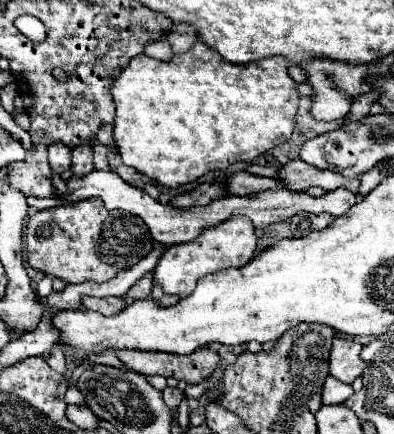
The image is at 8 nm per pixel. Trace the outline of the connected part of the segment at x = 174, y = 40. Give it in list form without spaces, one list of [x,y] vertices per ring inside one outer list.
[[[173,24],[171,30],[165,34],[165,40],[171,44],[173,52],[187,52],[197,40],[197,32],[193,26]]]

